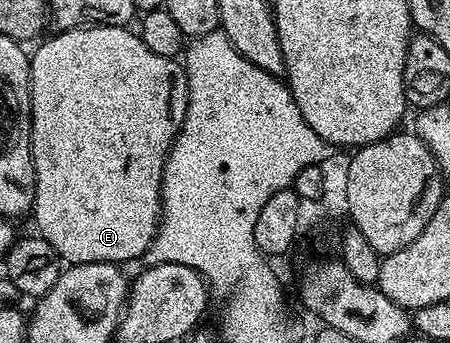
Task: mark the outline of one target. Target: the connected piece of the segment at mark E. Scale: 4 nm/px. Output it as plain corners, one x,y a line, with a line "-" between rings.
77,27
74,31
58,31
54,33
51,39
45,39
43,38
37,44
39,47
32,51
30,55
30,148
34,158
34,206
32,208
32,216
34,215
34,223
38,226
36,228
37,234
44,241
48,241
48,245
52,245
52,249
56,249
56,253
62,260
70,265
76,263
116,263
126,265
129,259
141,260
149,249
150,242
158,234
158,221
162,217
162,174
164,173
164,165
174,144
174,138
178,136
178,130
182,128
182,122
188,109
188,85
186,84
185,66
177,58
169,59
168,57
160,57
160,53
152,53
152,49
148,49
148,45
144,45
141,34
134,32
133,35
130,29
126,27

